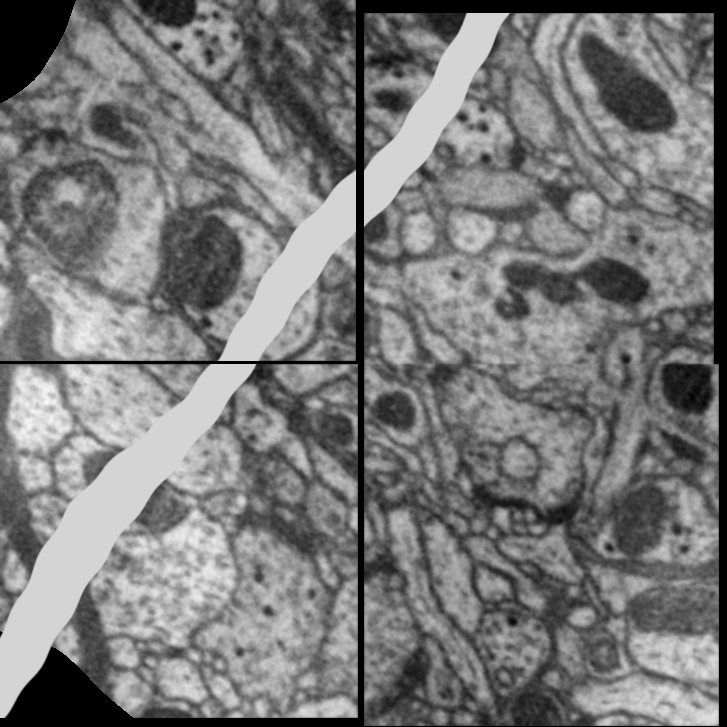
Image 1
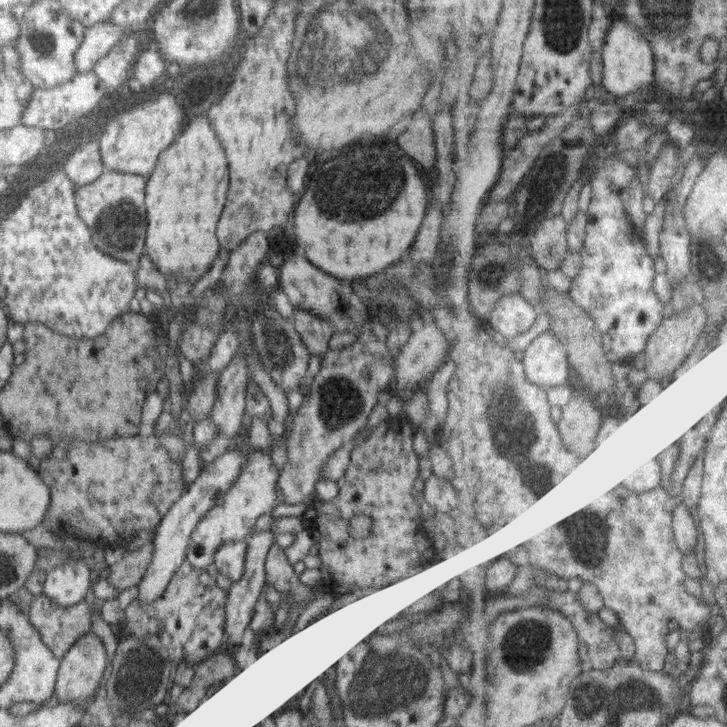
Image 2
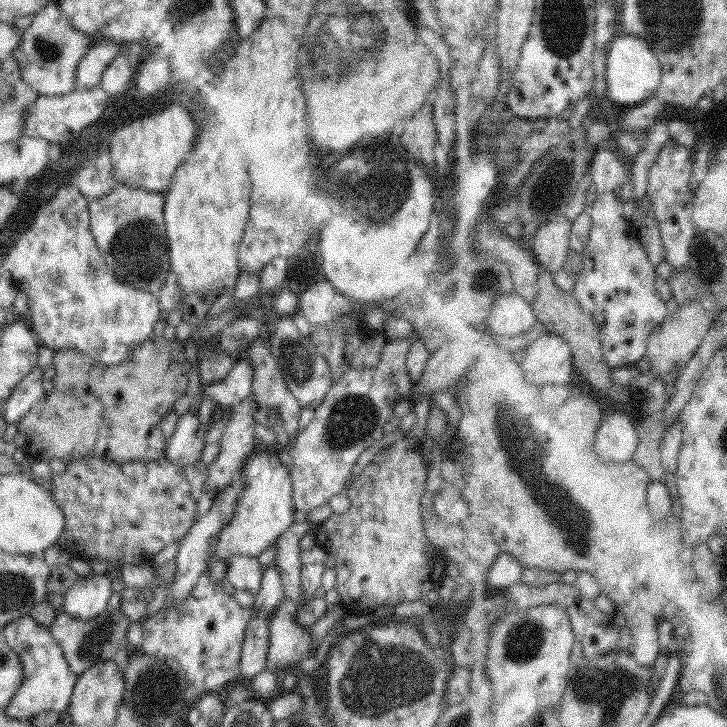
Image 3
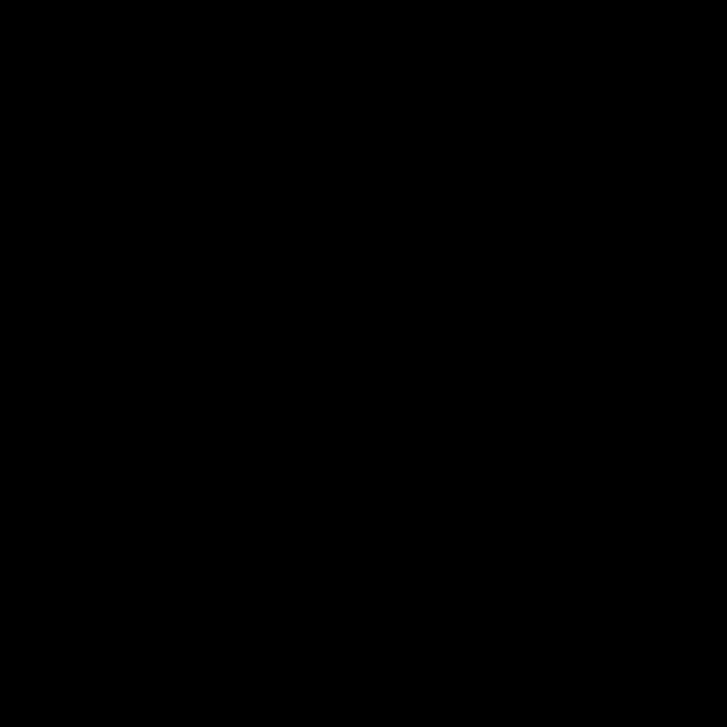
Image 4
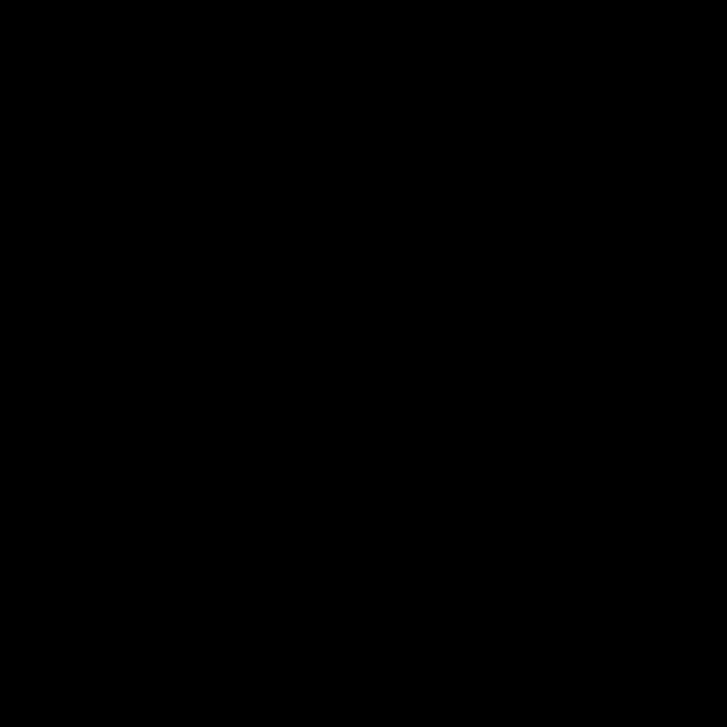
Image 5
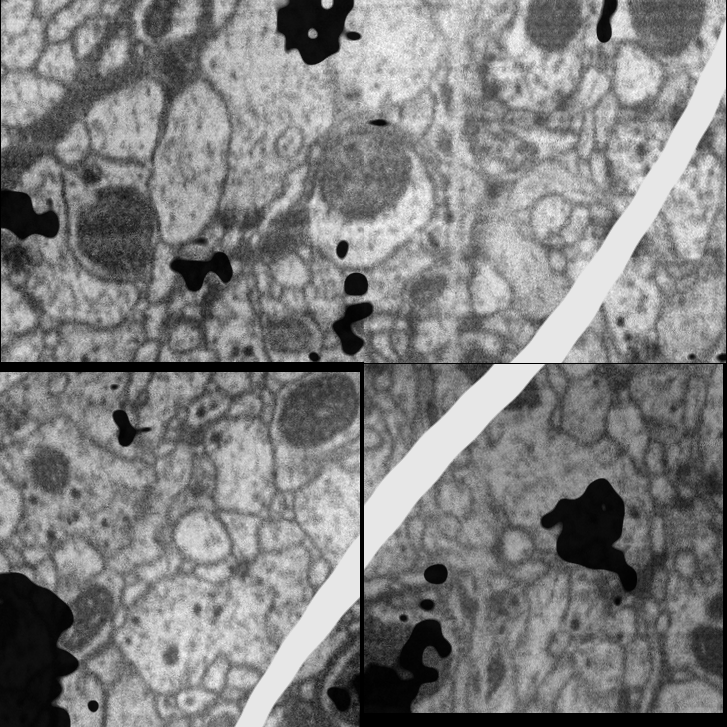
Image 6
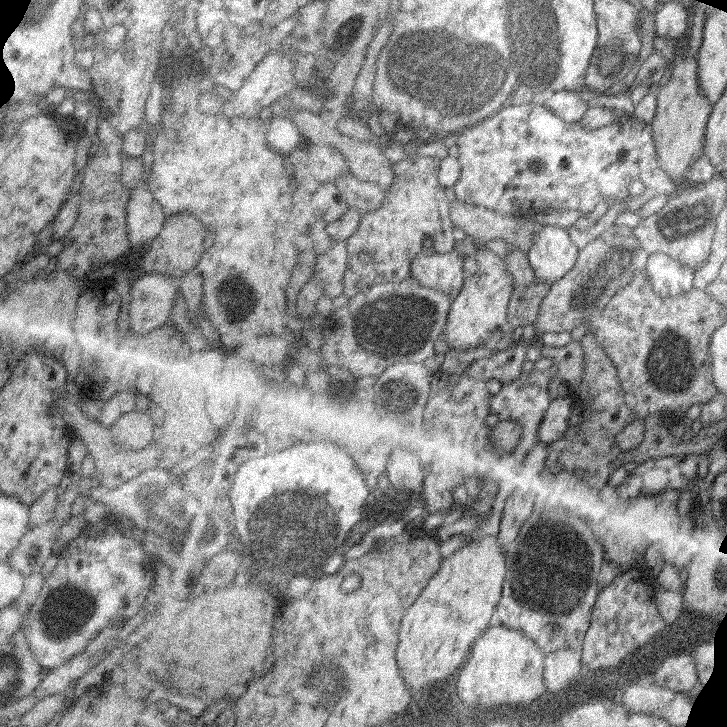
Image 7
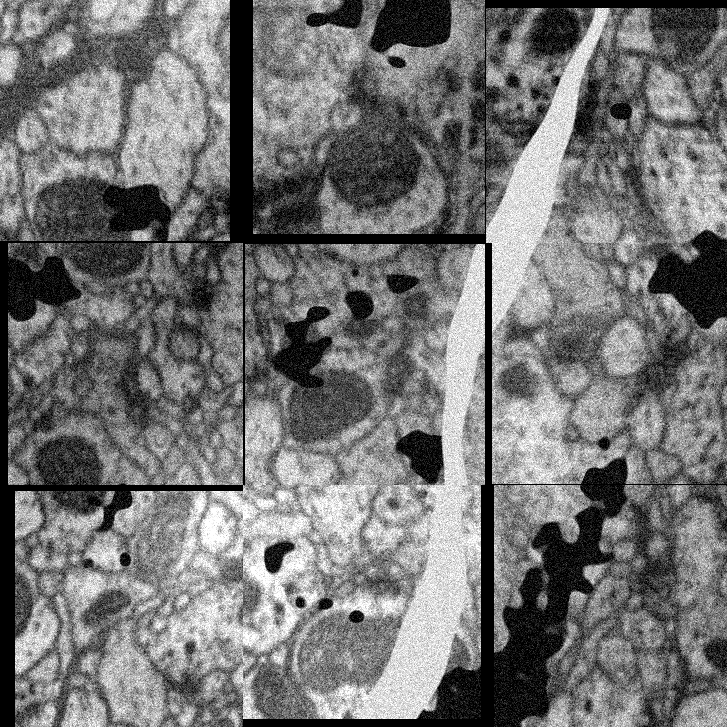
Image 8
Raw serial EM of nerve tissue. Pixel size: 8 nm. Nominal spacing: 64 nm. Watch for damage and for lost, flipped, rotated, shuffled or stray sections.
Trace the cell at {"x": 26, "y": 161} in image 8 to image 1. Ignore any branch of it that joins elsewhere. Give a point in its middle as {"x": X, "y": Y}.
{"x": 88, "y": 467}

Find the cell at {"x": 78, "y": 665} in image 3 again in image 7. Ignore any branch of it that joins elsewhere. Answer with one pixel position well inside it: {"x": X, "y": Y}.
{"x": 684, "y": 229}

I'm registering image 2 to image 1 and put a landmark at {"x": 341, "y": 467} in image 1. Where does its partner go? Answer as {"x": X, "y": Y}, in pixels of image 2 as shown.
{"x": 249, "y": 383}

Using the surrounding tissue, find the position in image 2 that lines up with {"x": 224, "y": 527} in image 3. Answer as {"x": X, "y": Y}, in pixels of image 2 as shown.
{"x": 207, "y": 507}

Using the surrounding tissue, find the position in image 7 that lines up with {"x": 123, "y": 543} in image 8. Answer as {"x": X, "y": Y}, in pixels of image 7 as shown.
{"x": 646, "y": 282}

